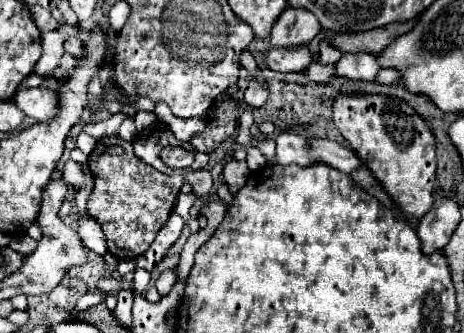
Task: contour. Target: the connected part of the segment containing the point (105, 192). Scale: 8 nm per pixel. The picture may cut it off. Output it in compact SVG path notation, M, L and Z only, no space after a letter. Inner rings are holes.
M106 136L96 142L88 160L94 176L94 190L88 200L88 214L96 218L106 234L108 252L118 260L134 260L148 250L156 232L166 224L174 202L184 184L190 184L196 194L210 194L214 180L208 170L194 170L188 176L168 176L144 164L132 150L132 142L120 136Z

